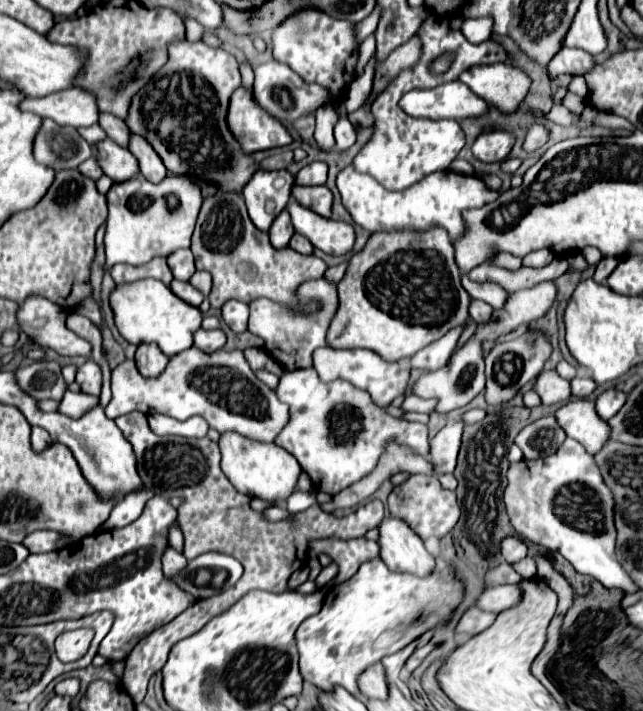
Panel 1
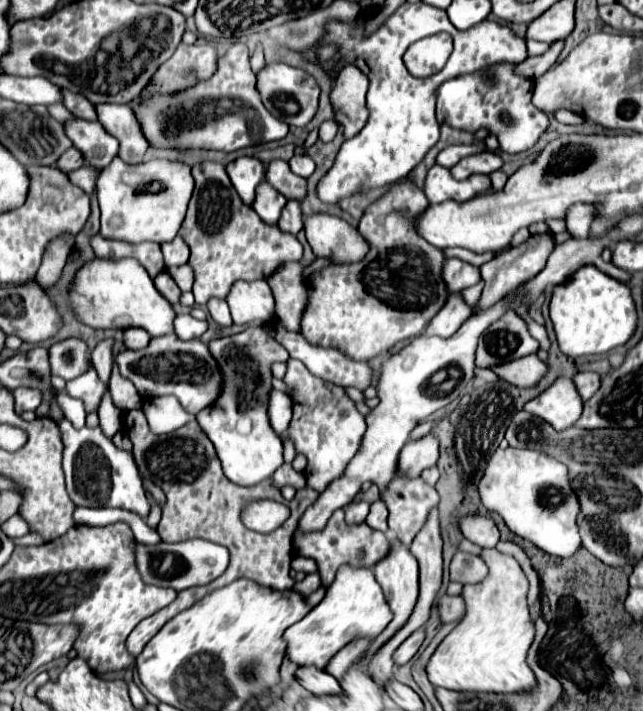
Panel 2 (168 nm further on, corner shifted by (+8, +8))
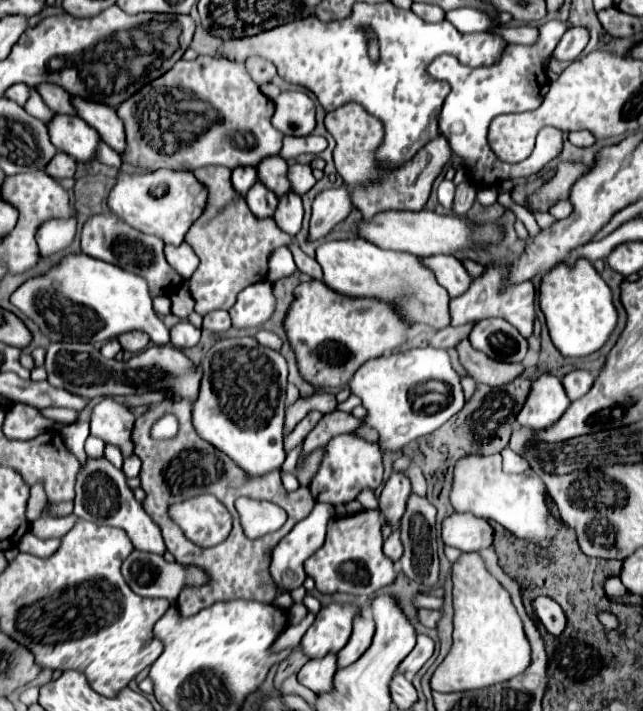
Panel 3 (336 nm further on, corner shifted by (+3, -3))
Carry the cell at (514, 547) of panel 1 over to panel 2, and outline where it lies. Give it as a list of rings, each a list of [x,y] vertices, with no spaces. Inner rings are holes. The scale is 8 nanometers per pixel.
[[[466,516],[458,522],[458,528],[464,538],[482,548],[494,548],[500,540],[500,532],[488,516]]]

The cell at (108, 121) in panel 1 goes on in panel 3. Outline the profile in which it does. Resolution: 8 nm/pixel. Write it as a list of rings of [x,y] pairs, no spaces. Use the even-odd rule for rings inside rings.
[[[43,83],[43,87],[37,87],[37,93],[43,97],[43,101],[61,115],[77,115],[71,95],[63,91],[61,87],[51,87],[49,83]]]

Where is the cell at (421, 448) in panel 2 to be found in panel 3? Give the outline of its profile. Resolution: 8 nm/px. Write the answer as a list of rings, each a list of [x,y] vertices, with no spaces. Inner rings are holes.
[[[391,473],[389,481],[385,483],[381,497],[379,497],[379,509],[387,523],[395,525],[403,517],[409,495],[411,495],[409,477],[405,473]]]

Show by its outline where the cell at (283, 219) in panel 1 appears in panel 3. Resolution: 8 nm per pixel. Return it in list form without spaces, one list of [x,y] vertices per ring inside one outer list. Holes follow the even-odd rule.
[[[255,183],[255,187],[251,187],[251,191],[247,193],[247,205],[249,209],[255,213],[255,217],[265,219],[265,217],[273,217],[275,209],[279,205],[279,199],[275,197],[273,191],[269,191],[267,187],[263,187],[263,183]]]

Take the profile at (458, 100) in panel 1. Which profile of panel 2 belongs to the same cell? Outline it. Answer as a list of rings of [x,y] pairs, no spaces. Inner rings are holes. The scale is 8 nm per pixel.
[[[496,64],[496,66],[486,66],[486,68],[472,72],[472,74],[462,74],[458,78],[446,80],[436,94],[436,116],[438,116],[438,120],[440,122],[452,120],[454,126],[456,124],[468,124],[464,128],[456,128],[456,130],[464,130],[464,132],[476,132],[480,128],[486,128],[488,134],[494,134],[498,138],[500,150],[508,152],[508,154],[518,154],[518,152],[530,150],[538,142],[538,138],[546,132],[548,116],[530,102],[532,94],[534,94],[534,80],[530,80],[526,76],[518,76],[514,72],[514,68],[516,68],[514,64]],[[502,112],[508,112],[514,122],[512,124],[502,122],[502,118],[500,118]]]

